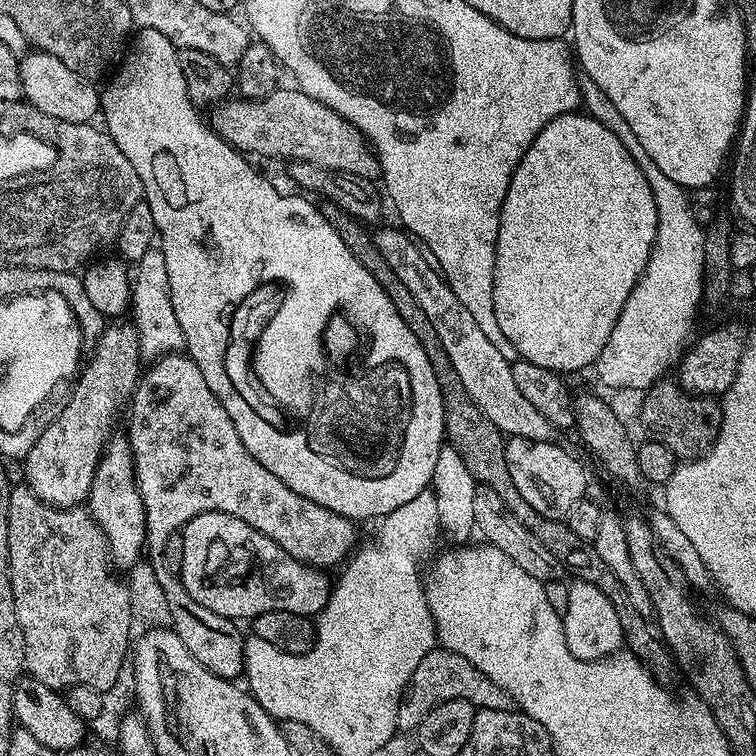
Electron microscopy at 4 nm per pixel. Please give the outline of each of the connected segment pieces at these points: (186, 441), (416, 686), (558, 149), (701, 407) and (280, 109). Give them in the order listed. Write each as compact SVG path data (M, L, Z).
M161 356L149 368L152 369L149 372L147 369L141 375L136 391L132 393L132 417L126 429L136 467L136 485L146 514L146 548L149 553L159 554L170 534L180 532L195 516L207 512L225 512L234 518L242 518L254 526L254 530L278 542L288 556L322 570L328 570L331 564L338 563L340 559L343 561L357 547L357 525L353 521L326 510L326 506L318 506L318 502L310 502L310 498L302 498L302 494L294 494L294 490L290 490L282 478L270 474L270 470L266 470L266 466L262 466L262 462L258 462L254 454L242 446L242 438L238 438L238 430L234 430L230 414L222 410L222 402L214 398L214 390L206 386L206 378L202 378L202 370L198 370L191 356Z
M437 646L419 662L418 668L414 670L413 676L405 686L404 693L401 694L401 700L398 702L397 729L401 733L411 733L420 727L422 718L426 718L426 714L430 714L434 706L451 700L465 700L477 710L506 710L513 707L511 698L494 682L490 682L490 678L486 678L486 674L482 674L482 670L474 666L474 662L462 658L462 654Z
M583 111L567 112L564 116L554 118L534 138L534 142L522 154L514 174L510 178L510 186L506 190L504 205L500 211L500 225L496 239L496 265L494 266L494 318L498 318L498 327L502 334L514 342L514 350L521 360L534 362L534 366L542 366L551 372L569 374L580 372L583 368L591 369L594 357L602 354L602 346L606 346L610 330L618 322L618 314L622 314L622 306L626 306L626 298L630 298L630 290L638 282L642 270L652 253L656 227L658 226L658 210L654 206L654 194L650 190L650 182L646 182L646 174L630 158L630 150L602 126L594 117Z
M664 378L643 393L644 405L640 408L640 420L651 439L670 446L670 450L674 450L681 461L687 462L704 455L714 446L720 433L722 408L711 396L697 396L685 392L673 381L672 384L668 378Z
M277 87L275 92L261 100L232 98L221 103L211 113L211 127L241 154L253 152L256 156L277 156L283 162L314 162L330 170L358 174L358 178L370 181L380 176L380 159L367 138L352 123L307 96L299 87L284 87Z

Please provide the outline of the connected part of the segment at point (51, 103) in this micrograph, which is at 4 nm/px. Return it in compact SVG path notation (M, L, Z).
M32 50L19 61L19 66L23 99L42 110L42 114L50 114L50 118L58 118L62 122L87 124L93 119L92 115L100 112L101 93L95 88L97 85L74 74L74 70L70 70L70 66L65 66L63 62L58 62L58 58Z

